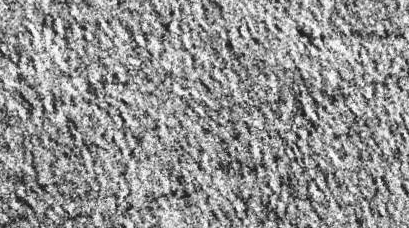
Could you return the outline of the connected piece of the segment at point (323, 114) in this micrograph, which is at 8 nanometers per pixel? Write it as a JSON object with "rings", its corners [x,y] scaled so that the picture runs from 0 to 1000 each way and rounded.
{"rings":[[[787,412],[773,447],[778,544],[817,596],[846,596],[866,553],[866,491],[836,447],[817,439],[802,412]]]}

